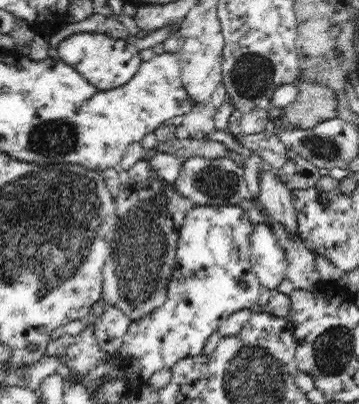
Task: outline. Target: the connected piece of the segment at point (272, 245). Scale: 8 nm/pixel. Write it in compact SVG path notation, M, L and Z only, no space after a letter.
M258 224L254 227L250 241L251 263L255 277L263 289L276 291L287 278L286 253L269 226Z

